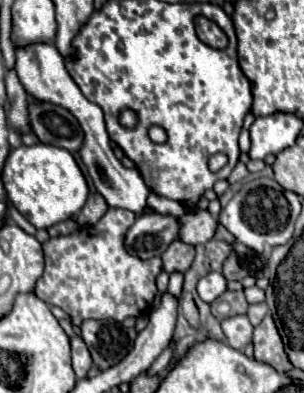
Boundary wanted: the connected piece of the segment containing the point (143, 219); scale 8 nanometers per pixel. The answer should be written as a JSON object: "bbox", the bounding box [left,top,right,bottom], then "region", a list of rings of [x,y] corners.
{"bbox":[126,214,180,258],"region":[[[140,214],[126,234],[126,248],[138,258],[160,256],[174,240],[178,240],[180,222],[170,214]]]}

